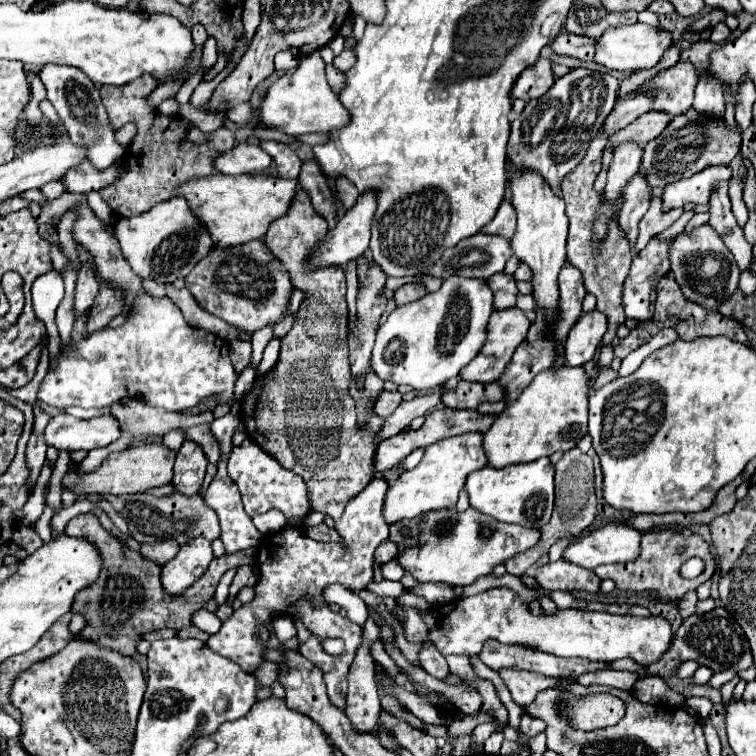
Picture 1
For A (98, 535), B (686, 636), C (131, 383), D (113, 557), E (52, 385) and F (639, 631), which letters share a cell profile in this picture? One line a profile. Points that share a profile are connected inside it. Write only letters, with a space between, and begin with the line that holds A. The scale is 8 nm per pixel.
A D
B
C E
F

